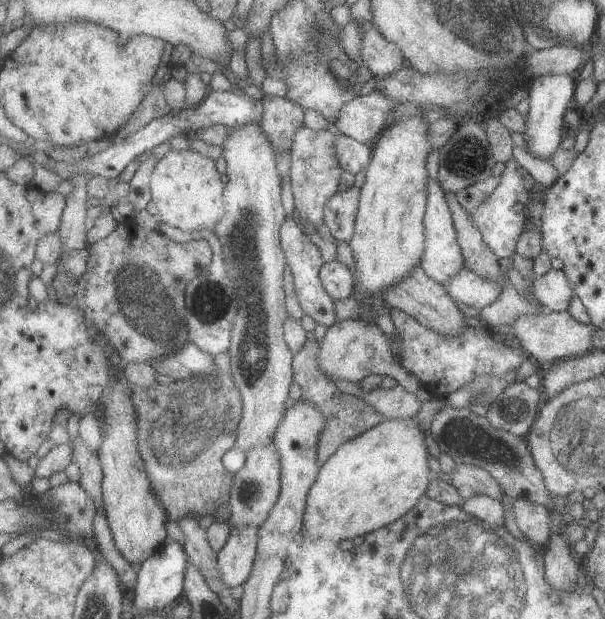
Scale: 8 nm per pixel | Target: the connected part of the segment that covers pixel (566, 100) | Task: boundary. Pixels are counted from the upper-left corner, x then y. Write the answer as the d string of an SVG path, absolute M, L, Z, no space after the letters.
M540 75L537 76L532 84L530 91L527 93L529 97L529 109L525 116L523 126L523 139L525 140L526 150L541 161L551 162L550 158L556 150L558 144L563 140L565 133L564 110L572 107L575 89L575 78L572 75Z

